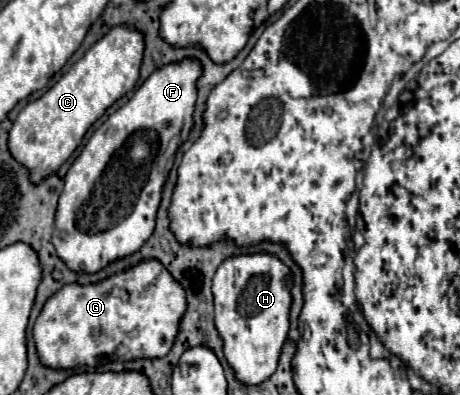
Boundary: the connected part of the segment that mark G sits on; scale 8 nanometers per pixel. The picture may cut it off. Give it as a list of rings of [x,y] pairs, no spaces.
[[[142,258],[138,264],[118,272],[118,274],[112,274],[96,284],[66,284],[62,286],[56,294],[52,294],[48,298],[48,302],[44,304],[40,316],[36,318],[34,322],[34,328],[32,328],[32,334],[34,334],[34,340],[36,340],[36,346],[38,346],[38,354],[40,354],[40,362],[48,368],[74,368],[74,366],[96,366],[100,364],[100,360],[106,360],[108,356],[116,356],[116,360],[134,360],[134,358],[160,358],[160,356],[166,356],[178,336],[178,330],[180,330],[180,320],[186,312],[186,296],[184,296],[184,288],[182,284],[164,268],[164,264],[158,260],[158,258]]]

